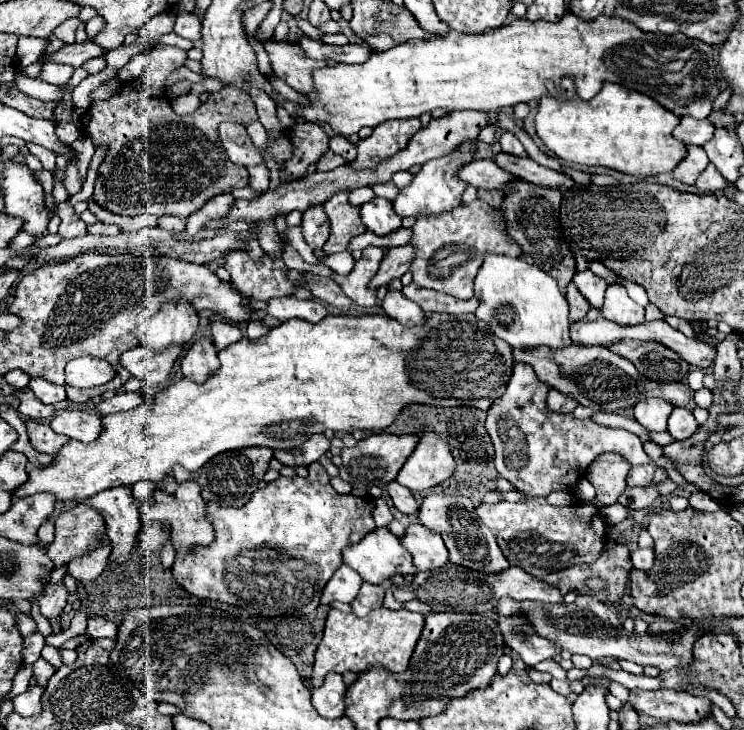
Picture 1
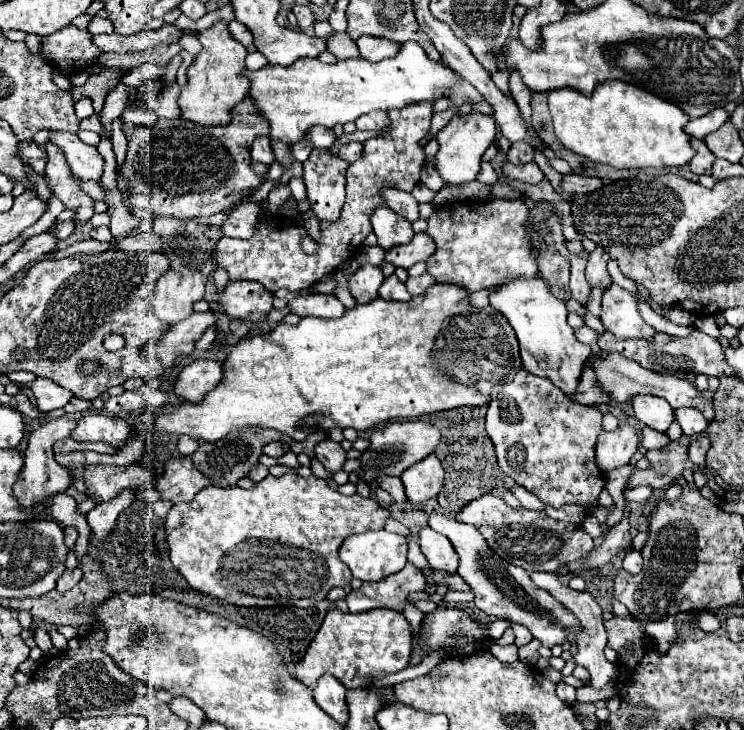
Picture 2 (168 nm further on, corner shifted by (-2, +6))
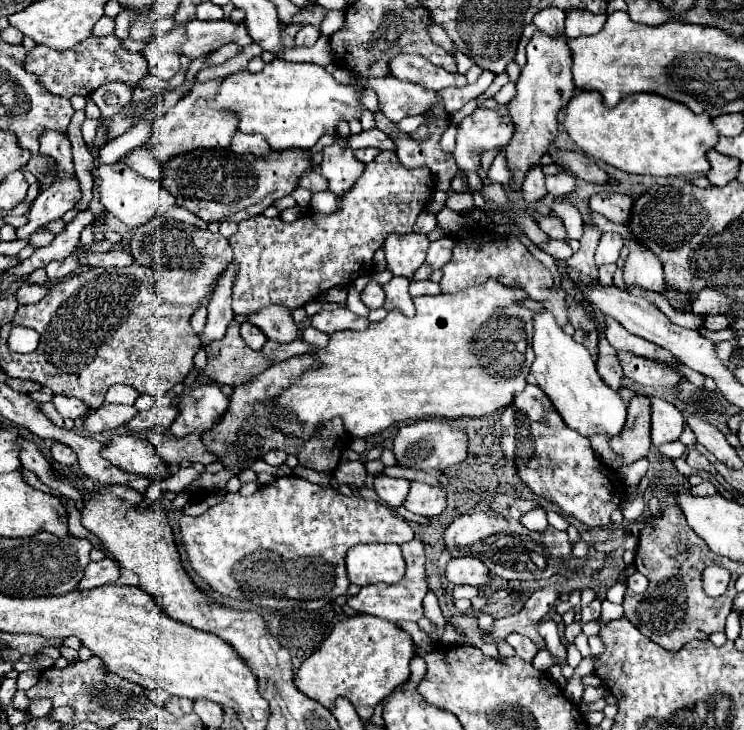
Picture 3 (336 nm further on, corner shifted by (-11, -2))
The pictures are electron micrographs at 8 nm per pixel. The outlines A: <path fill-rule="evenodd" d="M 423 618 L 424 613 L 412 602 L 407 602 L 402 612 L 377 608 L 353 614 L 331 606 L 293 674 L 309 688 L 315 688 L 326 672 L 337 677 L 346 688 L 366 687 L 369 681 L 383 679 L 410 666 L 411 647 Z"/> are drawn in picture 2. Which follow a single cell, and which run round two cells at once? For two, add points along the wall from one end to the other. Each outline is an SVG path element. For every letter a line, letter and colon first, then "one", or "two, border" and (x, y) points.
A: two, border (402, 612), (411, 625), (414, 639)

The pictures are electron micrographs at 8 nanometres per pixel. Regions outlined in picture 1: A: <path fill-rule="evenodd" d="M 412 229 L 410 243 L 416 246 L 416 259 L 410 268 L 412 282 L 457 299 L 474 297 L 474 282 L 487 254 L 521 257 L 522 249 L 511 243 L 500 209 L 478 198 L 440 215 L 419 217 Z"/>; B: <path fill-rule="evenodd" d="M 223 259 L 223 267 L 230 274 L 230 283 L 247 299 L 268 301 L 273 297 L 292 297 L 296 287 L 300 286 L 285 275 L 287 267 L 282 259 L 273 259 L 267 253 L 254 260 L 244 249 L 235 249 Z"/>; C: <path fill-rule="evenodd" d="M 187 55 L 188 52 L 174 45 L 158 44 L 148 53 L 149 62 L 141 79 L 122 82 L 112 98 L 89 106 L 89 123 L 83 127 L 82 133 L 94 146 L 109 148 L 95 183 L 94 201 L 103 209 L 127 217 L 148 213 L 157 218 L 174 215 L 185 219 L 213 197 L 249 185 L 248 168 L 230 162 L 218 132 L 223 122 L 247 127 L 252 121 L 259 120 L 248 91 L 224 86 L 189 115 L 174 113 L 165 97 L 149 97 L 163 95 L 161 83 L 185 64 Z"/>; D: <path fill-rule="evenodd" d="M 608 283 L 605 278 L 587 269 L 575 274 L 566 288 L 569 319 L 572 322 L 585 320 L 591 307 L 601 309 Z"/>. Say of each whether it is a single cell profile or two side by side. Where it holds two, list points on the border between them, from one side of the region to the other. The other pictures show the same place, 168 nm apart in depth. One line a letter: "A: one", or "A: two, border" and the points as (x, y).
A: one
B: one
C: one
D: two, border (572, 282), (580, 294), (592, 306)

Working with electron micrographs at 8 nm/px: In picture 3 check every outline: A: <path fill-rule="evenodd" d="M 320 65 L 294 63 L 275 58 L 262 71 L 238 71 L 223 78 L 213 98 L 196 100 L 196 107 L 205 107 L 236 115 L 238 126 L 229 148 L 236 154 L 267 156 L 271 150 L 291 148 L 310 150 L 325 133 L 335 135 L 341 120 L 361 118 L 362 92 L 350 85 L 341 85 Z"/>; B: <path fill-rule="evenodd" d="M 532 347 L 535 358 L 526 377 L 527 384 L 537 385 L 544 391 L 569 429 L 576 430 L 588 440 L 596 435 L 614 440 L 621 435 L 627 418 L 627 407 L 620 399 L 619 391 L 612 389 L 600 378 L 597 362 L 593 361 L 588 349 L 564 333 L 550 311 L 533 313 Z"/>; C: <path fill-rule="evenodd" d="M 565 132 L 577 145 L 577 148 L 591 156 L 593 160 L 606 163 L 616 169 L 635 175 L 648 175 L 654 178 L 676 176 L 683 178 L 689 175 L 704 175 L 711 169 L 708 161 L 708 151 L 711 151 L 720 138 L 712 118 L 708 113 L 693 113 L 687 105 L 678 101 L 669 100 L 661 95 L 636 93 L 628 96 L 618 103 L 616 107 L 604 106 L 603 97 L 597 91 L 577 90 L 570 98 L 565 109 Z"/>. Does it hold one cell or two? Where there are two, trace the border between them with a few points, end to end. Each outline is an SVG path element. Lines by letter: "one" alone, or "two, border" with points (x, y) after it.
A: two, border (237, 132), (258, 133), (269, 144), (271, 149)
B: one
C: one

